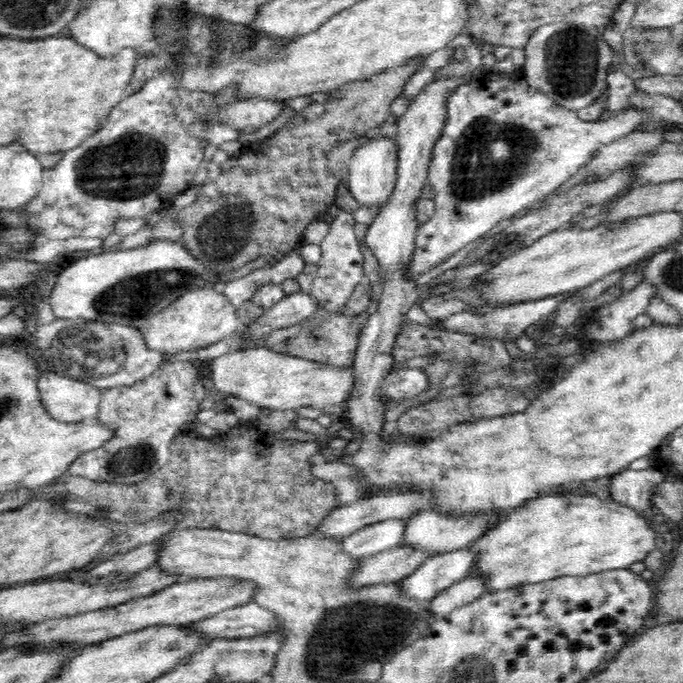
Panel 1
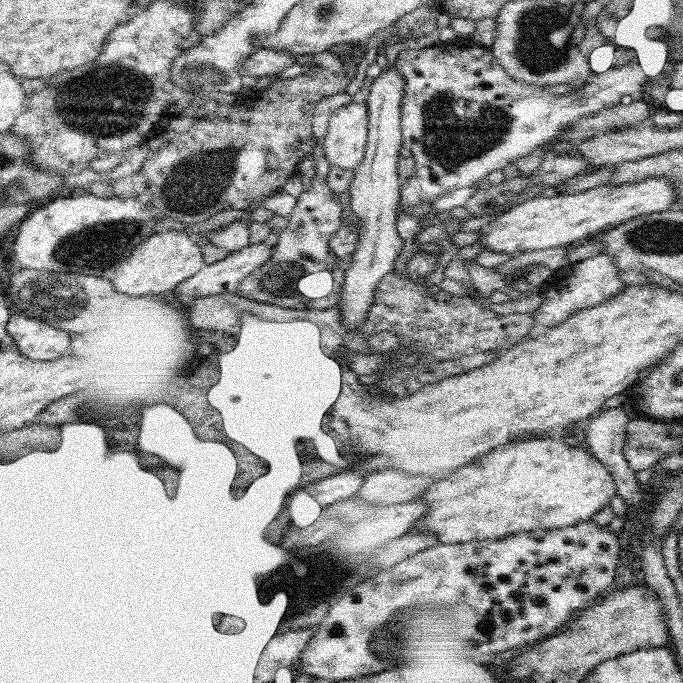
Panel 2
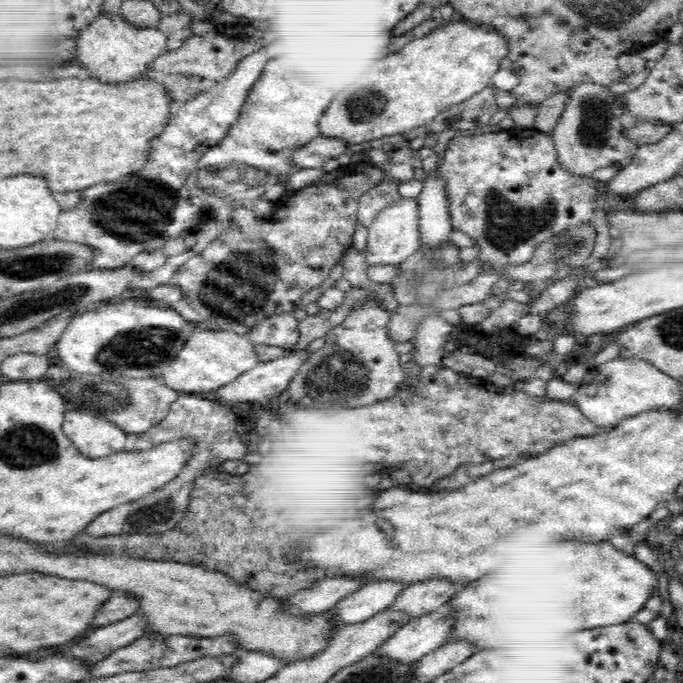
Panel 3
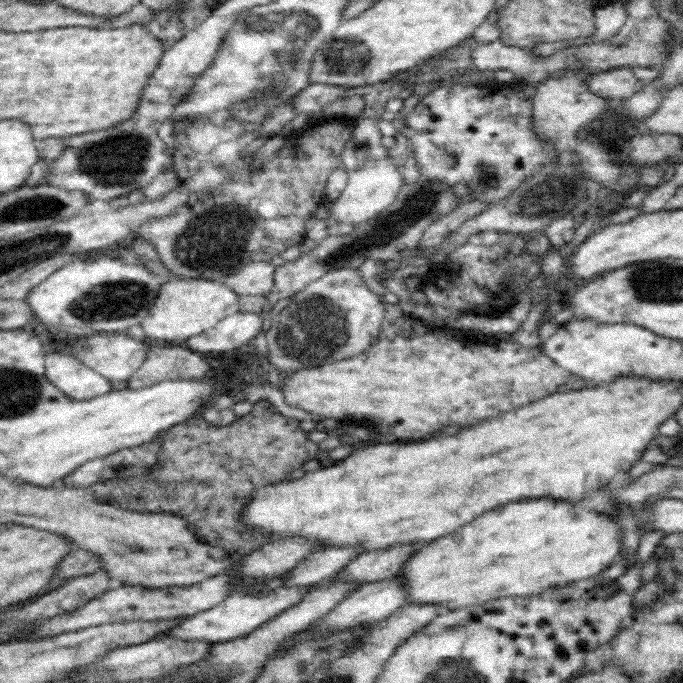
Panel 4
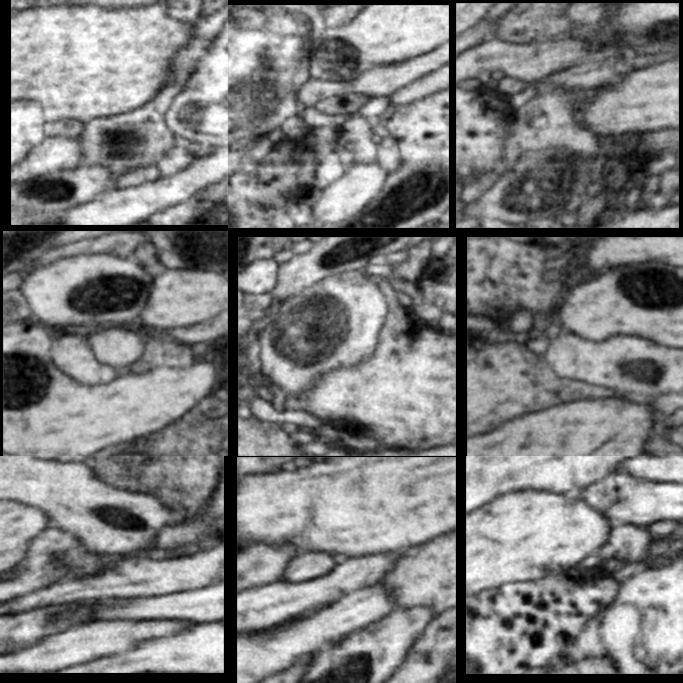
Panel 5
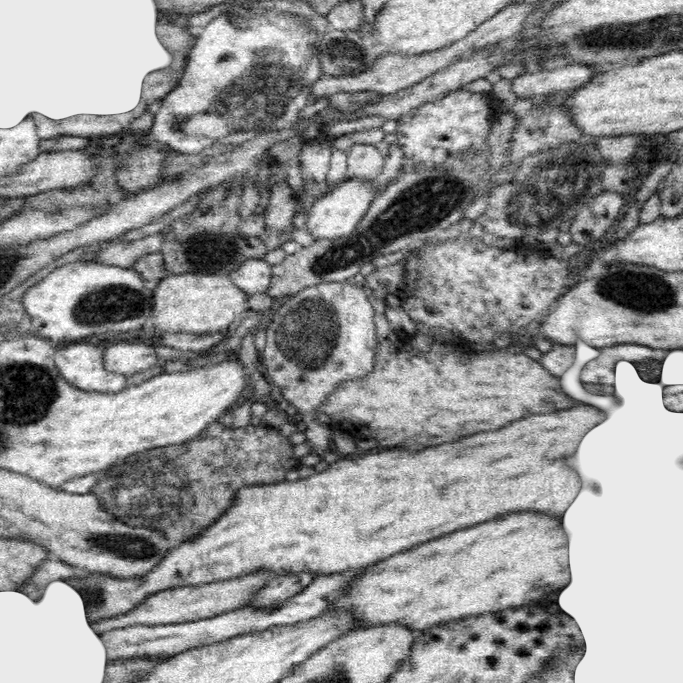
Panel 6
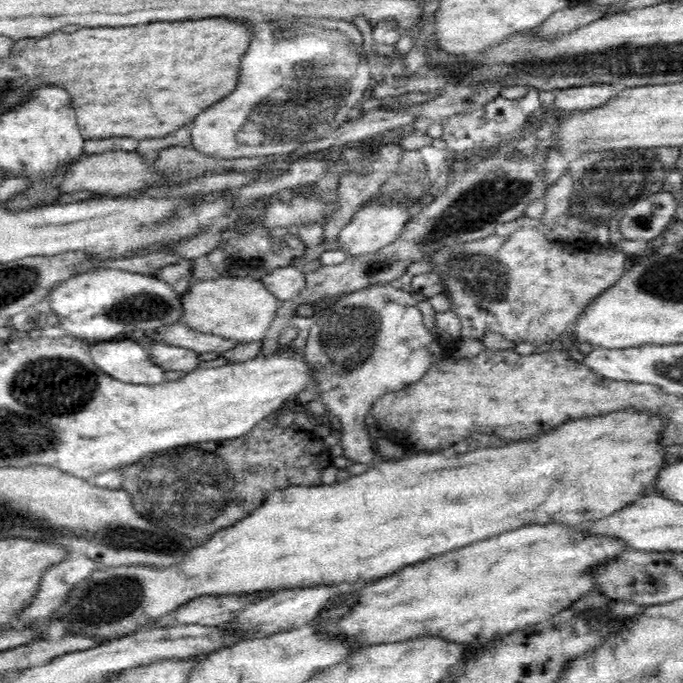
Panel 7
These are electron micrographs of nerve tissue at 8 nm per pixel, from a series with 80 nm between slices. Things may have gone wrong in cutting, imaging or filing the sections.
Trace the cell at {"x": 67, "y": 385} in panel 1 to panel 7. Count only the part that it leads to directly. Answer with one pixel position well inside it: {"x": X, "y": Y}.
{"x": 129, "y": 361}

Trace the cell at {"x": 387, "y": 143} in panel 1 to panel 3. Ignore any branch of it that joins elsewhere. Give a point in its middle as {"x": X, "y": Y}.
{"x": 394, "y": 235}

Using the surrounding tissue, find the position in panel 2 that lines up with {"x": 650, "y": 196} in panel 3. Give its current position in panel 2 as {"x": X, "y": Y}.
{"x": 603, "y": 115}

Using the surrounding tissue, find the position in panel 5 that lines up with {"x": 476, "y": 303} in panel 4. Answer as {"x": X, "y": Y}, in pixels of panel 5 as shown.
{"x": 479, "y": 301}

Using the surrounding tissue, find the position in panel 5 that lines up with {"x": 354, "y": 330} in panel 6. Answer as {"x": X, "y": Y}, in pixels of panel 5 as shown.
{"x": 360, "y": 324}

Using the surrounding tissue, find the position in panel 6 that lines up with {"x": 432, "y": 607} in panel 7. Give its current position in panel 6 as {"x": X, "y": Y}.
{"x": 387, "y": 603}

